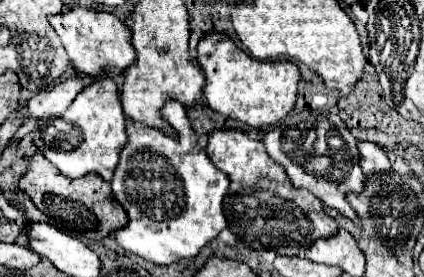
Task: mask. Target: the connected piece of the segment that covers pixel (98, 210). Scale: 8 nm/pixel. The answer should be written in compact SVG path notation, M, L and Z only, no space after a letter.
M36 152L30 158L28 170L20 178L18 188L30 196L34 206L40 212L44 212L54 226L86 240L102 240L110 232L126 226L128 222L124 208L114 198L110 184L106 180L102 180L98 174L88 174L82 178L66 178L40 152Z

